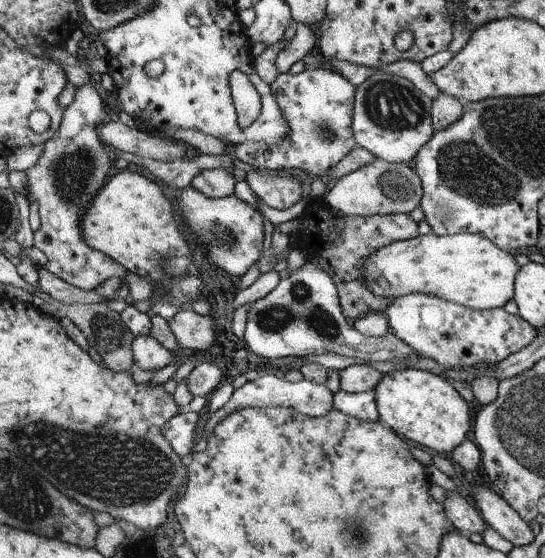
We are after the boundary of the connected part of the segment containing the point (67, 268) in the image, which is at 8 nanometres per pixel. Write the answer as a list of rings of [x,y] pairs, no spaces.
[[[90,83],[75,87],[73,101],[62,110],[59,127],[52,138],[43,143],[43,153],[33,167],[25,169],[27,177],[27,197],[35,201],[39,227],[32,232],[33,246],[47,257],[44,268],[69,286],[82,290],[93,290],[109,277],[123,280],[126,269],[107,255],[87,247],[81,237],[81,217],[89,209],[93,197],[109,178],[107,171],[111,152],[104,150],[95,127],[106,120],[103,101]]]

